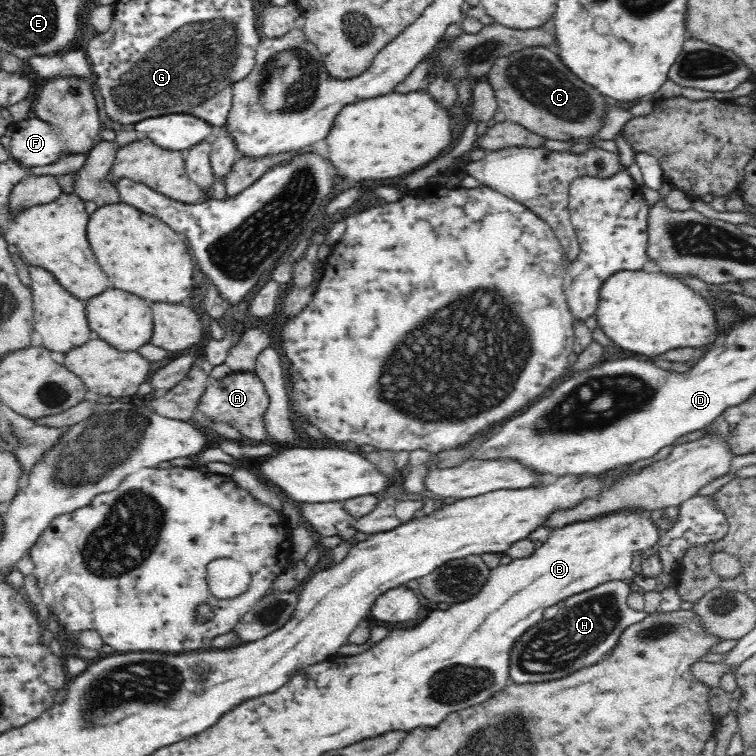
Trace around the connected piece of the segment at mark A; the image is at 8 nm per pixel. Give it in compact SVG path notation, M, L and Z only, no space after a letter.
M239 371L232 372L220 380L210 378L198 409L210 422L226 422L246 438L256 440L256 444L260 444L262 440L266 442L271 440L264 425L264 416L268 406L269 397L258 375L251 371Z

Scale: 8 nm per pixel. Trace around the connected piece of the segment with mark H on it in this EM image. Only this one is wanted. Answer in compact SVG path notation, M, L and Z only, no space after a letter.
M612 580L604 582L592 590L584 590L580 594L574 594L561 602L558 613L554 618L542 619L534 626L531 626L512 646L510 654L509 675L516 684L540 683L561 679L576 670L584 667L602 663L602 657L610 654L611 650L618 644L620 635L628 626L643 621L649 614L642 611L633 610L628 606L627 598L631 593L628 581Z

